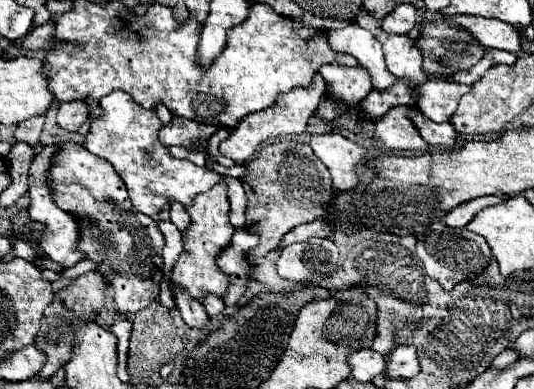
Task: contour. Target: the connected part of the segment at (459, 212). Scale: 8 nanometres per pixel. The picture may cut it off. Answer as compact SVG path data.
M482 196L482 198L468 200L468 202L456 206L452 212L448 212L446 218L444 218L444 222L446 222L446 226L462 228L462 226L466 226L478 212L482 212L484 208L502 204L502 202L508 200L508 198L510 198L510 196Z

